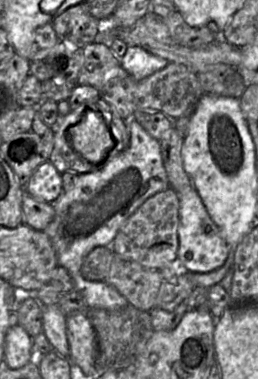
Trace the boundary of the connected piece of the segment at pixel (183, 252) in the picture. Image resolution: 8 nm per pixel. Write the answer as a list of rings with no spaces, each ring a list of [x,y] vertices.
[[[190,188],[186,193],[178,194],[178,264],[190,273],[209,273],[220,268],[228,257],[228,244],[220,229],[209,216],[198,192]]]

